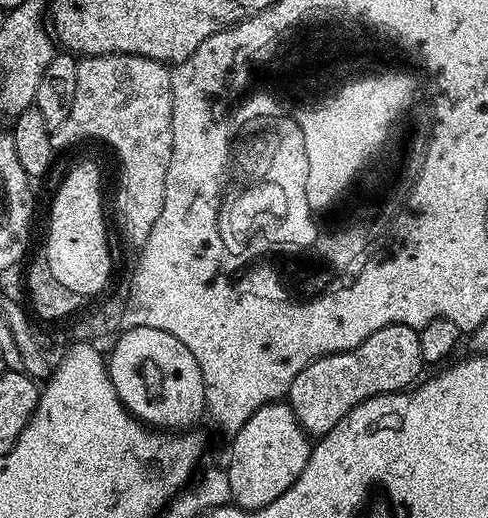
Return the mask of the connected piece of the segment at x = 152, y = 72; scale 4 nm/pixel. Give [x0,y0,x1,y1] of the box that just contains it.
[50,52,172,246]

